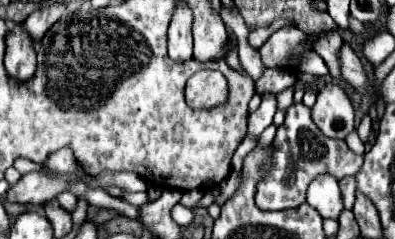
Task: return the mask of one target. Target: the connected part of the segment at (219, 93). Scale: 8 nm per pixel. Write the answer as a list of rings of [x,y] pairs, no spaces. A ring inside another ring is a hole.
[[[200,70],[186,84],[186,104],[194,110],[216,108],[216,104],[226,104],[228,84],[220,72]]]

